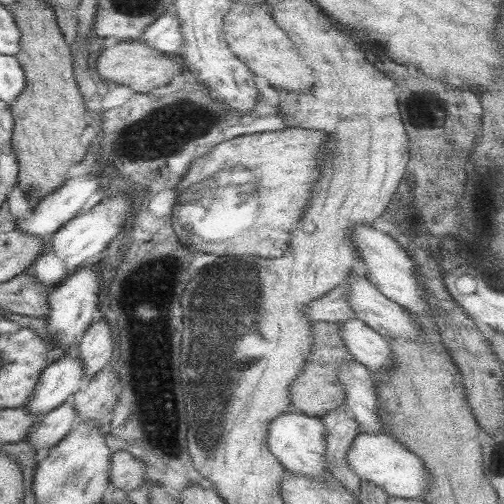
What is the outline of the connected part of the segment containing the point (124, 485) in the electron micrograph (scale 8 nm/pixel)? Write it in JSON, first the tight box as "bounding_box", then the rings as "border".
{"bounding_box":[107,449,144,494],"border":[[[113,449],[107,469],[108,484],[128,494],[144,480],[142,464],[129,452]]]}

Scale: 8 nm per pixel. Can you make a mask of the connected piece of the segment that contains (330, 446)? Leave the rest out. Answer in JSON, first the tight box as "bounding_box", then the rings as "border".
{"bounding_box":[319,406,361,502],"border":[[[343,406],[322,414],[319,419],[325,429],[326,470],[353,493],[358,502],[361,480],[351,472],[345,462],[345,452],[349,450],[353,438],[358,433],[358,424]]]}

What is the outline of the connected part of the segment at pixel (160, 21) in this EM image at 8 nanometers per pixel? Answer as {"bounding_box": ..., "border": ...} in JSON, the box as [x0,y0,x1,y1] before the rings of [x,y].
{"bounding_box":[138,13,180,54],"border":[[[161,13],[149,26],[141,32],[138,40],[141,40],[149,48],[154,48],[163,54],[180,53],[179,23],[176,17],[170,17]]]}

